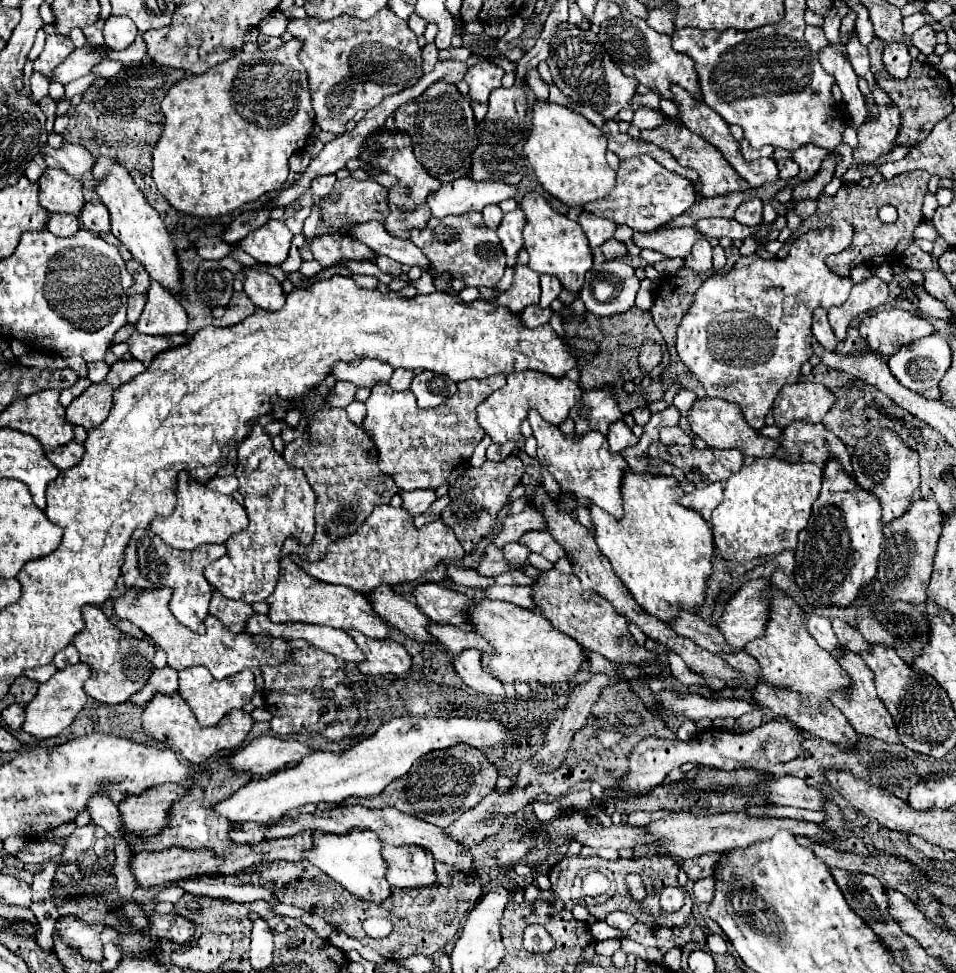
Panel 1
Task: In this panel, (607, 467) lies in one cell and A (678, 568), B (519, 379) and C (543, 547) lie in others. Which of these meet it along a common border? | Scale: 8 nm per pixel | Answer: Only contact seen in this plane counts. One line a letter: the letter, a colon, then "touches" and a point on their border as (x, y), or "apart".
A: touches (621, 499)
B: touches (542, 417)
C: apart

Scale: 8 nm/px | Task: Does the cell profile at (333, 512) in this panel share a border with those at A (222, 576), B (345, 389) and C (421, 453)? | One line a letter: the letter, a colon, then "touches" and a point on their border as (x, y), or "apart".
A: touches (314, 509)
B: touches (336, 407)
C: touches (376, 459)

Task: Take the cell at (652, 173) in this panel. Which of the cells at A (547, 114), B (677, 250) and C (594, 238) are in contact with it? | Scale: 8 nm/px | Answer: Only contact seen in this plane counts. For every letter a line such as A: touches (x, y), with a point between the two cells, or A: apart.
A: touches (603, 196)
B: touches (650, 231)
C: touches (600, 216)

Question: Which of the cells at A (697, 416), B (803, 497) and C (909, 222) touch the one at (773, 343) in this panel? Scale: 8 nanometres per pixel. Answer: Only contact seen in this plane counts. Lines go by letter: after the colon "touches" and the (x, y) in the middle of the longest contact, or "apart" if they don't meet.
A: touches (737, 407)
B: apart
C: touches (833, 253)

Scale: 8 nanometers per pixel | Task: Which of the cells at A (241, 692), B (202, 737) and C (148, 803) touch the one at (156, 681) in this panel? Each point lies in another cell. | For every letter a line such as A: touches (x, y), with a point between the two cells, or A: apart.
A: touches (177, 681)
B: touches (160, 692)
C: apart

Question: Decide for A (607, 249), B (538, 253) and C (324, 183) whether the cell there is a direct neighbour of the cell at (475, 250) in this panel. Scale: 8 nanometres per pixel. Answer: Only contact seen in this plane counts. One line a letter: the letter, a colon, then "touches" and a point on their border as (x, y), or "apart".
A: apart
B: apart
C: apart

